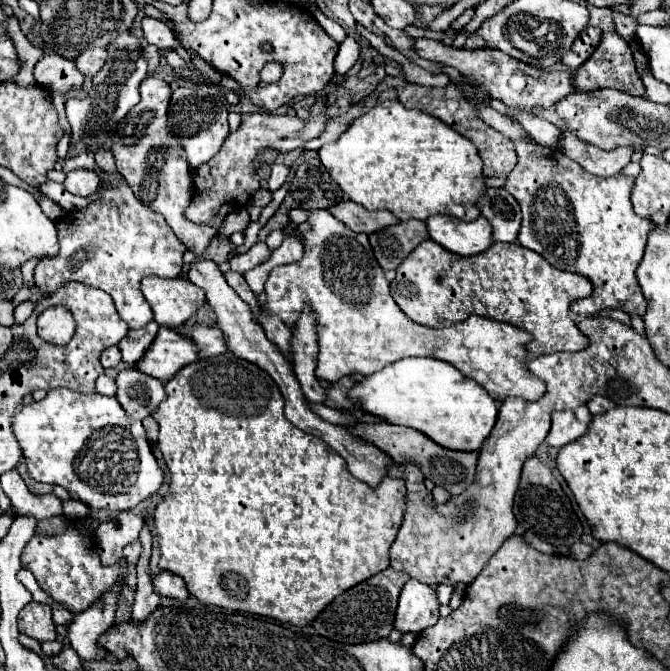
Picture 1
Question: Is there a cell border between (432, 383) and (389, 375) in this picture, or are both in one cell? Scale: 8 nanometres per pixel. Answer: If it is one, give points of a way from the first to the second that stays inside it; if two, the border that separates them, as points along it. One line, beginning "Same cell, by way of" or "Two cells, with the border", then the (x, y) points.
Same cell, by way of (418, 378)

